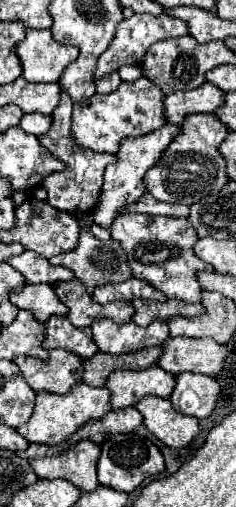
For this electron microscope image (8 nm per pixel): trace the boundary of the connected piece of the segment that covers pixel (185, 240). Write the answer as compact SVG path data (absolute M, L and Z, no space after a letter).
M121 214L111 226L111 238L121 244L127 254L133 278L145 280L167 298L177 298L183 302L199 302L201 286L197 282L199 270L213 270L201 258L195 256L193 244L197 242L197 232L187 218L177 216L149 216L149 214Z

